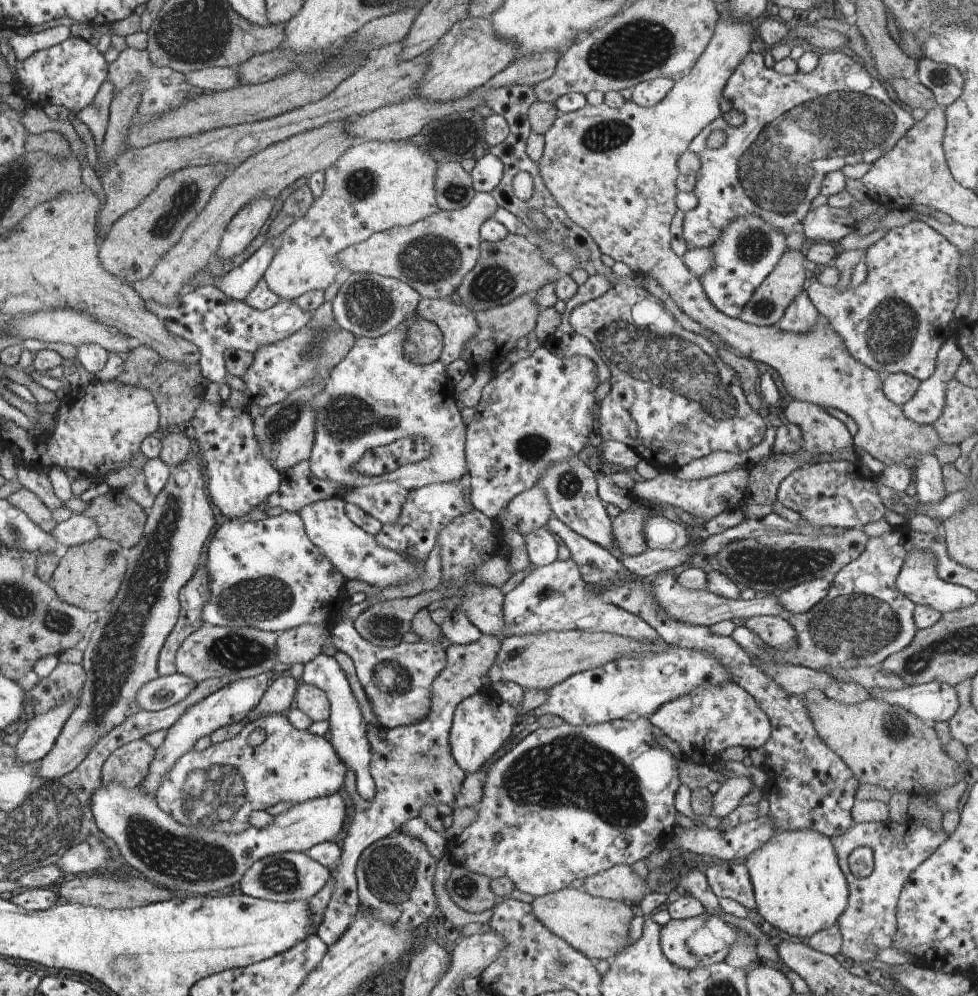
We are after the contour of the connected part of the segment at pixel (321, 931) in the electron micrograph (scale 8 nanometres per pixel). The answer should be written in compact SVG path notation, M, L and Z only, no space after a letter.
M482 635L472 644L447 644L447 665L432 683L431 709L428 716L418 724L393 729L369 723L366 725L372 751L369 773L375 782L375 793L371 799L363 799L357 789L357 774L347 771L343 785L354 802L356 812L354 818L351 818L344 839L341 859L336 867L331 868L336 869L332 872L336 884L323 912L323 919L315 932L328 946L345 933L361 904L355 868L364 850L377 840L392 834L407 820L418 817L424 806L455 806L456 797L467 773L457 765L449 745L453 714L460 702L484 687L482 678L489 674L489 668L493 665L501 643L492 635Z

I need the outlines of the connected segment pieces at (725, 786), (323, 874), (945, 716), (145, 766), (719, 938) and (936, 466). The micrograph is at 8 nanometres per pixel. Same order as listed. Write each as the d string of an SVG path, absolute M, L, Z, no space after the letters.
M746 777L726 779L716 793L713 794L710 815L724 818L736 807L740 806L742 798L746 796L754 785Z
M286 851L257 860L241 878L240 890L245 895L278 902L309 900L329 879L328 867L312 860L305 852Z
M932 681L903 689L880 689L876 699L901 706L925 723L946 722L959 709L959 696L951 684Z
M138 739L116 749L103 764L102 784L121 784L126 788L140 786L155 758L153 739Z
M704 912L687 919L671 918L661 927L659 941L661 951L673 965L692 970L724 962L738 938L739 932L732 925L722 921L718 915Z
M924 455L914 466L916 478L916 499L922 505L935 505L948 495L943 483L943 474L938 460L932 455Z

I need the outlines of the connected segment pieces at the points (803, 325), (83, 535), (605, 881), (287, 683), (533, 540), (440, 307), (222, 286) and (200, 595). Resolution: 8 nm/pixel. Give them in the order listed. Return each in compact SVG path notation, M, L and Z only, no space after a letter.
M803 288L788 305L784 316L777 322L783 331L803 333L810 330L818 320L818 309Z
M74 513L68 520L58 523L51 532L60 544L68 548L94 540L100 536L97 524L82 514Z
M625 864L614 865L584 880L582 888L592 896L628 904L639 903L650 892L646 880Z
M292 676L281 677L272 682L263 694L258 708L253 708L247 720L253 721L264 715L287 713L294 706L298 683Z
M545 527L534 529L523 537L533 566L543 567L557 560L560 541L555 535L550 534Z
M450 296L441 299L421 298L416 314L438 325L443 334L443 349L439 360L449 365L460 359L465 344L475 336L474 313L466 306L454 302Z
M268 234L267 241L247 261L219 278L215 286L220 292L235 301L245 300L255 284L263 278L272 257L276 254L272 239L274 237Z
M201 566L191 581L180 590L178 599L180 608L174 630L170 632L160 654L158 654L157 671L159 677L177 672L175 654L180 645L195 633L203 624L203 608L211 600L211 576L208 567Z

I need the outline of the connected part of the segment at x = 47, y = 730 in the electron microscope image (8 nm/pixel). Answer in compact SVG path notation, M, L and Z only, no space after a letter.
M76 699L65 700L44 714L29 715L31 722L15 746L15 753L22 762L41 761L52 750L56 738L71 716Z

